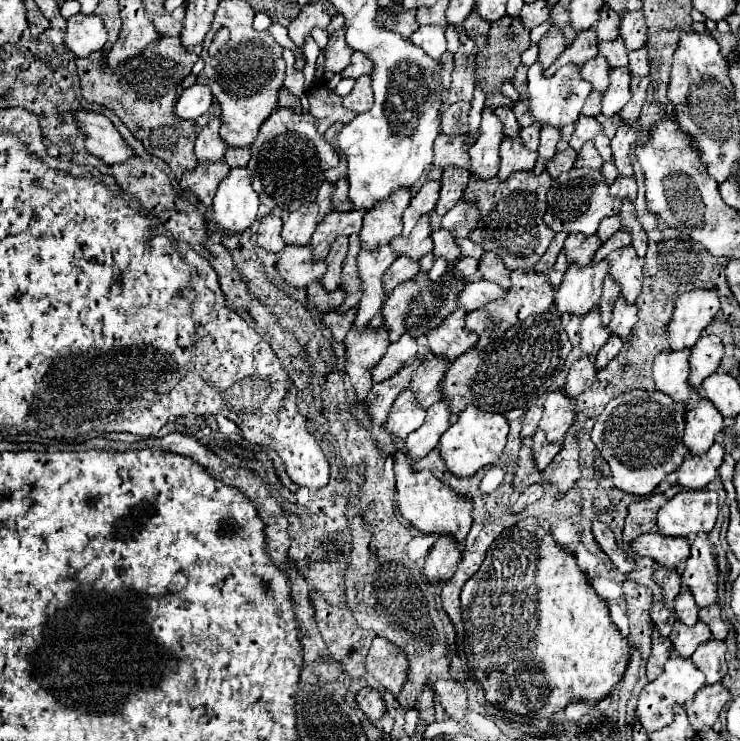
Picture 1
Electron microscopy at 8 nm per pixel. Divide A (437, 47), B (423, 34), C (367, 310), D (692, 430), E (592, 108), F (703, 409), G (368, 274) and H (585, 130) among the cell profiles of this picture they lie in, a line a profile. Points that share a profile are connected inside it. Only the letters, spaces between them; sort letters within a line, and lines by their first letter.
A B
C G
D F
E
H

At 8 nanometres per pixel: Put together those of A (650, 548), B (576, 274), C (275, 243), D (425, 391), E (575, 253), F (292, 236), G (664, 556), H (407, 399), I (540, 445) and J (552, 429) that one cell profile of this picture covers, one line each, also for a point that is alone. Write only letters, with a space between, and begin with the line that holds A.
A G
B
C
D
E
F
H
I
J

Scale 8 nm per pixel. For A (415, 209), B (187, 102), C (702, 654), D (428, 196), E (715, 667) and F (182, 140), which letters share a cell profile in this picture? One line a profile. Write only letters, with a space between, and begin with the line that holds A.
A D
B
C E
F

